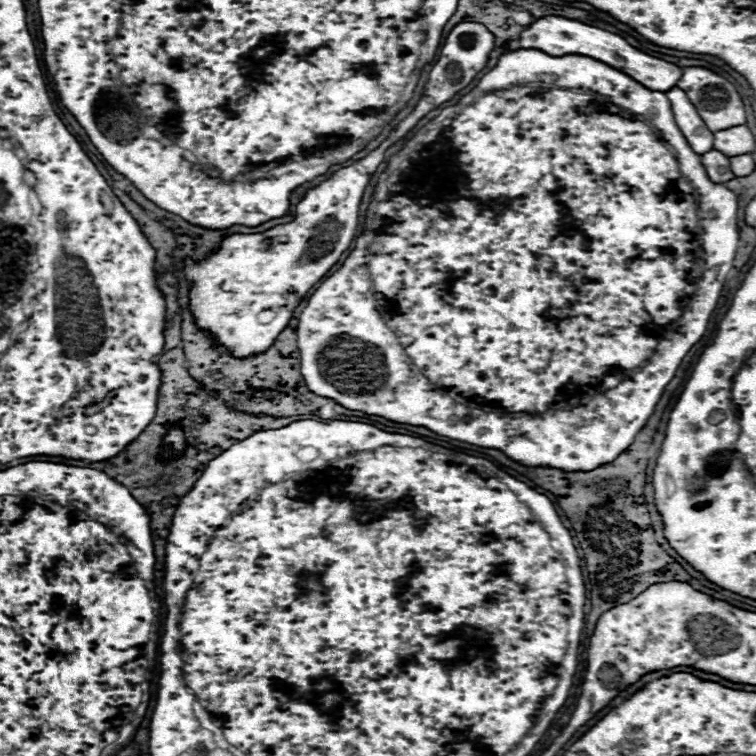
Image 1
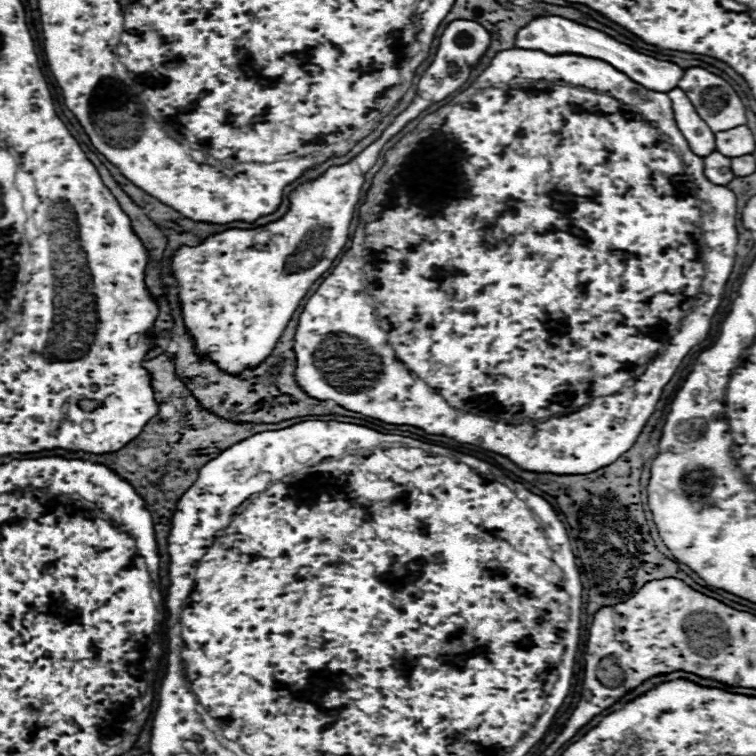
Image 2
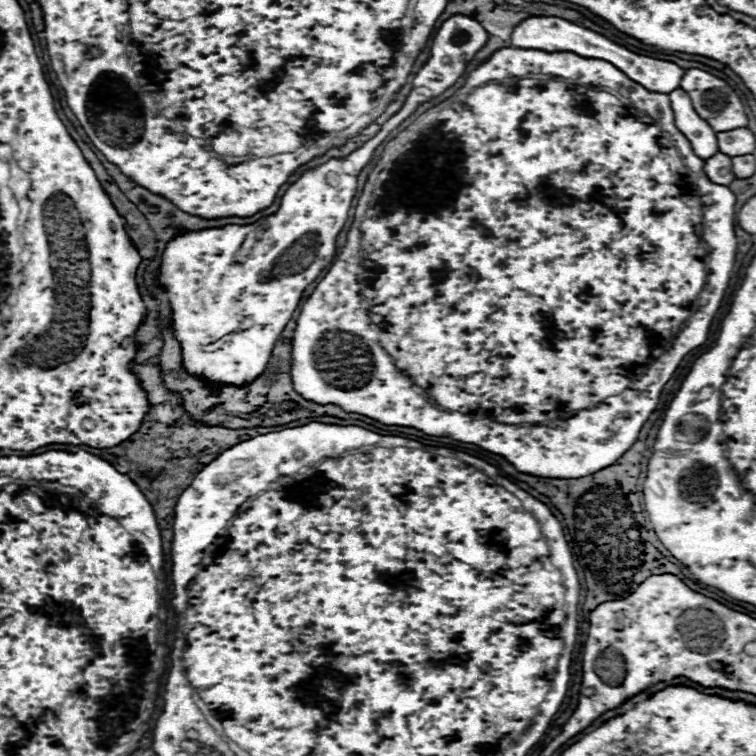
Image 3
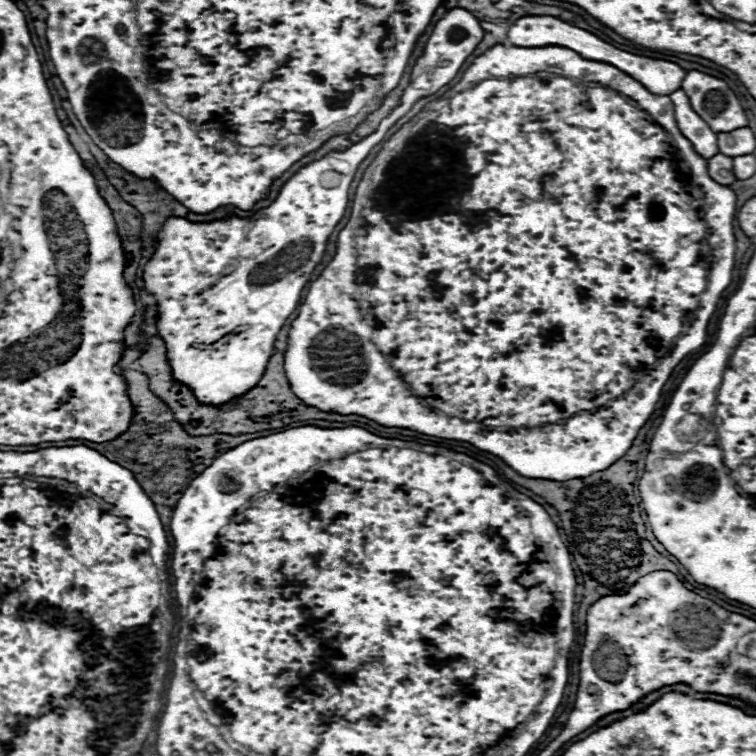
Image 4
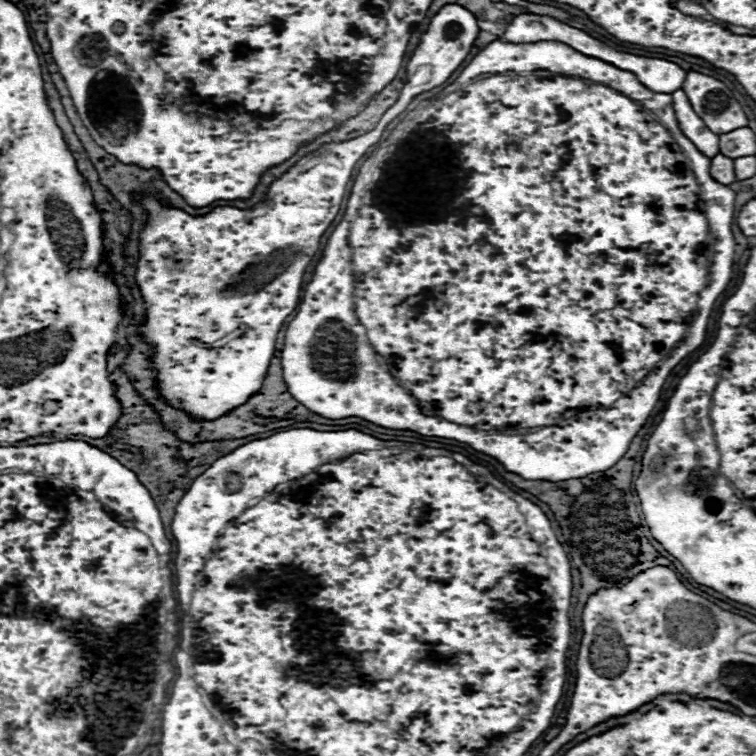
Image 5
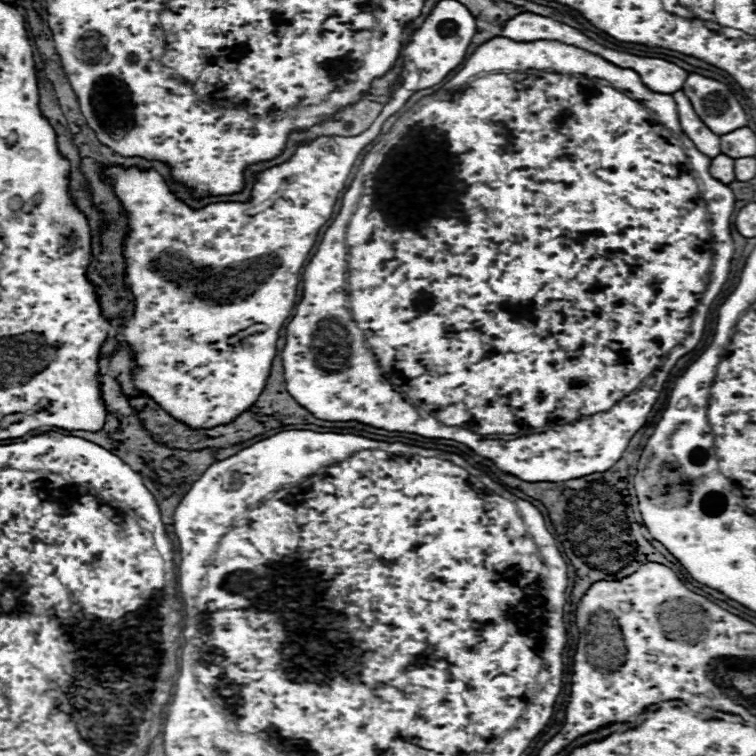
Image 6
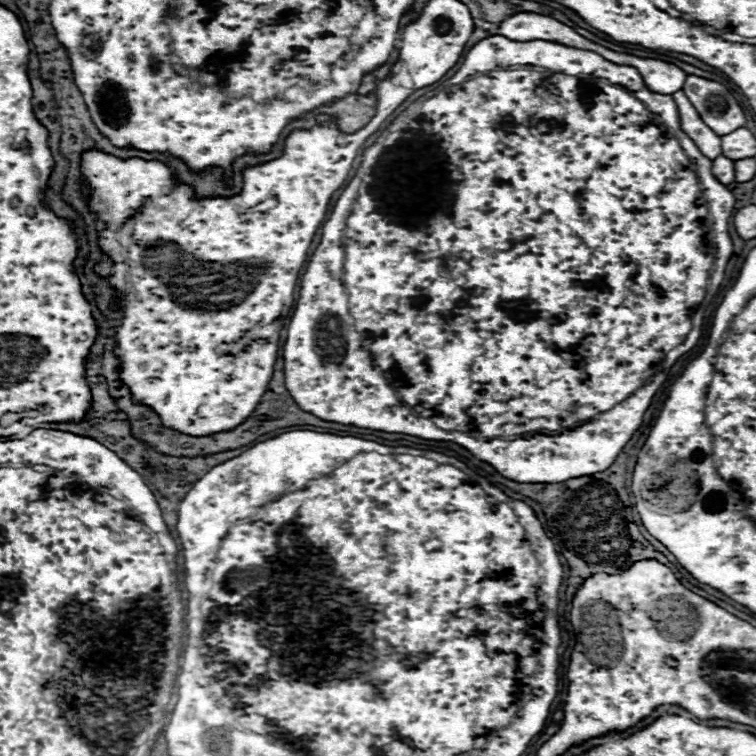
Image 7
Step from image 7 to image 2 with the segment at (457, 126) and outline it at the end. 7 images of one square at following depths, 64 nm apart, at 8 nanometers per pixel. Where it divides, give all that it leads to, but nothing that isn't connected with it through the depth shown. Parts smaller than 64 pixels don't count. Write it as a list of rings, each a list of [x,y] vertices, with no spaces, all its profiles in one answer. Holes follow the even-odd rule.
[[[512,48],[512,50],[502,50],[502,52],[498,52],[498,54],[496,54],[496,56],[494,56],[494,60],[492,60],[492,62],[490,62],[490,66],[488,66],[488,68],[486,68],[486,70],[484,70],[484,72],[482,72],[482,74],[480,74],[480,76],[478,76],[478,78],[476,78],[476,82],[474,82],[474,84],[472,84],[472,86],[470,86],[470,88],[468,88],[468,90],[465,90],[465,91],[463,91],[463,92],[462,92],[462,93],[461,93],[461,94],[459,94],[459,95],[458,95],[458,96],[456,96],[456,97],[455,97],[455,98],[454,98],[454,99],[453,99],[453,102],[454,102],[454,104],[448,104],[448,106],[444,106],[444,108],[440,108],[440,110],[438,110],[438,112],[434,112],[434,114],[428,114],[428,116],[426,116],[426,118],[424,118],[424,120],[422,120],[422,122],[420,122],[420,124],[418,124],[418,128],[416,128],[416,130],[414,130],[414,132],[410,132],[410,134],[408,134],[408,136],[404,136],[404,138],[402,138],[402,140],[400,140],[400,142],[398,142],[398,144],[396,144],[396,146],[394,146],[394,148],[392,148],[392,150],[388,150],[388,152],[386,152],[386,162],[384,162],[384,166],[382,166],[382,168],[380,168],[380,172],[376,172],[376,176],[374,176],[374,182],[372,182],[372,188],[370,188],[370,190],[368,190],[368,192],[366,192],[366,198],[364,198],[364,204],[362,204],[362,206],[360,206],[360,224],[358,224],[358,228],[356,228],[356,232],[354,232],[354,236],[352,236],[352,246],[350,246],[350,248],[348,248],[348,252],[346,252],[346,254],[344,254],[344,256],[342,256],[342,258],[340,258],[340,262],[338,262],[338,266],[336,266],[336,268],[334,268],[334,270],[332,270],[332,272],[330,272],[330,274],[328,274],[328,276],[326,276],[326,278],[324,278],[324,282],[322,282],[322,284],[320,284],[320,286],[318,286],[318,290],[316,290],[316,292],[314,292],[314,294],[312,294],[312,296],[310,296],[310,298],[308,298],[308,302],[306,302],[306,304],[304,304],[304,308],[302,308],[302,314],[300,314],[300,320],[298,320],[298,328],[296,328],[296,344],[294,344],[294,350],[296,350],[296,362],[298,362],[298,366],[296,366],[296,380],[298,380],[298,384],[300,384],[300,386],[302,386],[302,388],[304,388],[304,390],[306,390],[306,392],[308,392],[308,394],[310,394],[310,396],[312,396],[312,398],[318,398],[318,400],[334,400],[334,402],[336,402],[336,404],[338,404],[338,406],[342,406],[342,408],[346,408],[346,410],[352,410],[352,412],[360,412],[360,414],[364,414],[364,416],[370,416],[370,418],[378,418],[378,420],[382,420],[382,422],[388,422],[388,424],[408,424],[408,426],[416,426],[416,428],[422,428],[422,430],[426,430],[426,432],[428,432],[428,434],[442,434],[442,436],[448,436],[448,438],[454,438],[454,440],[456,440],[456,442],[462,442],[462,444],[476,444],[476,446],[482,446],[482,448],[486,448],[486,450],[492,450],[492,452],[496,452],[496,454],[502,454],[502,456],[506,456],[506,458],[510,458],[510,460],[512,460],[512,462],[514,462],[514,464],[516,464],[516,466],[520,466],[520,468],[524,468],[524,470],[532,470],[532,472],[552,472],[552,474],[588,474],[588,472],[594,472],[594,470],[598,470],[598,468],[604,468],[604,466],[608,466],[608,464],[612,464],[612,462],[616,462],[616,460],[618,460],[618,458],[620,458],[620,456],[622,456],[622,454],[624,454],[624,452],[626,452],[626,450],[630,450],[630,448],[632,448],[632,446],[634,446],[634,442],[636,442],[636,438],[638,438],[638,434],[640,434],[640,432],[642,432],[642,428],[644,428],[644,424],[646,424],[646,422],[648,422],[648,418],[650,418],[650,416],[652,416],[652,412],[654,412],[654,410],[656,410],[656,404],[658,404],[658,400],[660,400],[660,394],[662,394],[662,390],[664,390],[664,386],[666,386],[666,384],[668,384],[668,382],[670,382],[670,378],[672,378],[672,376],[674,376],[674,372],[676,372],[676,368],[678,368],[678,366],[680,366],[680,362],[682,362],[682,360],[684,360],[684,356],[686,356],[686,354],[688,354],[688,352],[690,352],[690,348],[692,348],[692,346],[696,346],[696,344],[700,344],[700,342],[702,342],[702,340],[704,340],[704,338],[706,338],[706,334],[708,334],[708,330],[710,330],[710,320],[712,320],[712,316],[714,316],[714,312],[716,312],[716,308],[718,308],[718,306],[720,306],[720,298],[722,298],[722,292],[724,292],[724,286],[726,286],[726,280],[728,280],[728,276],[730,276],[730,272],[732,272],[732,264],[734,264],[734,256],[736,256],[736,244],[738,244],[738,232],[736,232],[736,194],[732,194],[732,190],[728,190],[728,188],[726,188],[726,186],[718,186],[718,184],[712,184],[712,182],[710,182],[710,180],[708,180],[708,178],[706,178],[706,176],[704,176],[704,170],[702,170],[702,158],[700,158],[700,156],[696,156],[696,154],[692,154],[692,150],[690,150],[690,146],[688,146],[688,142],[686,142],[686,138],[684,138],[684,136],[682,136],[682,134],[680,134],[680,130],[678,130],[678,126],[676,126],[676,122],[674,122],[674,112],[672,112],[672,104],[670,104],[670,98],[668,98],[668,94],[664,94],[664,92],[652,92],[652,90],[646,90],[646,88],[644,88],[644,86],[640,86],[640,84],[636,84],[636,82],[632,82],[632,80],[630,80],[630,78],[628,78],[628,76],[626,76],[626,74],[622,74],[622,72],[620,72],[620,70],[616,70],[616,68],[614,68],[614,66],[610,66],[610,64],[606,64],[606,62],[602,62],[602,60],[596,60],[596,58],[586,58],[586,56],[576,56],[576,54],[556,54],[556,56],[550,56],[550,54],[546,54],[546,52],[540,52],[540,50],[520,50],[520,48]],[[512,78],[530,78],[530,80],[536,80],[536,78],[544,78],[544,80],[554,80],[554,82],[568,82],[568,86],[554,86],[554,88],[552,88],[552,90],[550,90],[550,92],[546,92],[546,94],[542,94],[542,96],[540,96],[540,94],[541,94],[541,93],[543,93],[543,92],[540,92],[540,93],[537,93],[537,94],[533,94],[533,93],[531,93],[531,92],[530,92],[530,91],[527,91],[527,90],[524,90],[524,89],[522,89],[522,87],[521,87],[521,86],[515,86],[515,87],[510,87],[510,88],[508,88],[508,89],[507,89],[507,90],[506,90],[506,88],[504,88],[504,84],[502,84],[502,86],[500,86],[500,82],[506,82],[506,80],[512,80]],[[484,86],[492,86],[492,88],[484,88]],[[496,86],[500,86],[500,88],[496,88]],[[574,86],[584,86],[584,88],[590,88],[590,90],[584,90],[584,88],[574,88]],[[476,90],[478,90],[478,92],[476,92]],[[596,90],[600,90],[600,92],[604,92],[604,94],[596,94]],[[471,94],[472,94],[472,95],[471,95]],[[470,97],[472,97],[472,98],[470,98]],[[620,102],[628,102],[628,106],[636,106],[636,112],[630,112],[630,110],[628,110],[628,108],[626,108],[626,106],[622,106],[622,104],[620,104]],[[612,104],[614,104],[614,106],[612,106]],[[556,206],[558,206],[558,208],[556,208]],[[706,272],[708,272],[708,296],[696,296],[696,294],[698,294],[698,292],[700,292],[700,284],[702,284],[702,278],[704,278],[704,274],[706,274]],[[688,298],[694,298],[694,300],[688,300]],[[342,334],[350,334],[350,336],[354,336],[354,338],[358,338],[358,340],[356,340],[356,342],[354,342],[354,340],[346,340],[346,338],[344,338],[344,336],[342,336]],[[360,344],[364,344],[364,348],[370,348],[370,352],[360,352]],[[374,358],[376,358],[376,360],[374,360]],[[636,366],[638,366],[638,368],[636,368]],[[360,390],[372,390],[372,392],[360,392]],[[434,394],[440,394],[440,396],[442,396],[442,398],[444,398],[444,400],[446,400],[446,402],[448,402],[448,404],[434,404]],[[472,400],[474,400],[474,402],[472,402]],[[482,400],[492,400],[492,402],[482,402]],[[594,400],[598,400],[598,402],[596,402],[596,406],[594,406],[594,410],[590,410],[590,406],[588,406],[588,404],[590,404],[590,402],[594,402]],[[586,406],[588,406],[588,410],[582,410],[582,408],[586,408]],[[554,414],[560,414],[560,416],[558,416],[558,418],[552,418],[552,416],[554,416]],[[500,418],[504,418],[504,420],[524,420],[524,418],[528,418],[528,420],[538,420],[538,418],[546,418],[546,420],[544,420],[544,422],[540,422],[540,424],[526,424],[526,422],[524,422],[524,424],[522,424],[522,422],[520,422],[520,424],[512,424],[512,422],[500,422]],[[572,438],[574,438],[574,440],[572,440]]]

